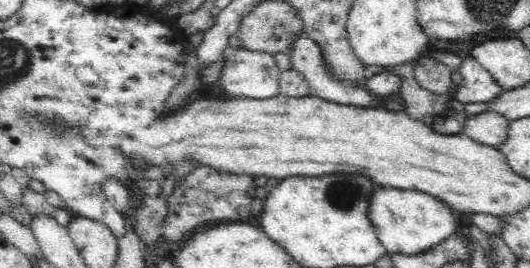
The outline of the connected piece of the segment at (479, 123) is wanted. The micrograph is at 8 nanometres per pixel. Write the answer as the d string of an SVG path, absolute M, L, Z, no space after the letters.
M489 109L468 115L463 133L473 138L476 143L498 148L507 140L510 123L510 120Z

